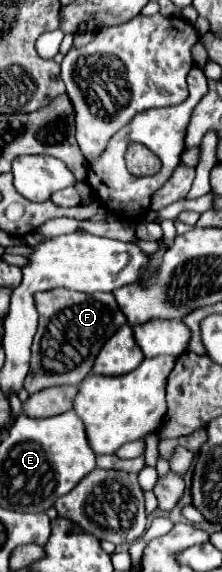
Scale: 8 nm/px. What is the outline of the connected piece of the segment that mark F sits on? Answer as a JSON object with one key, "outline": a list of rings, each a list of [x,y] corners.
{"outline":[[[54,288],[38,292],[34,300],[40,314],[40,324],[32,344],[30,372],[24,380],[24,388],[28,390],[28,394],[36,394],[50,386],[80,384],[92,372],[94,360],[104,342],[122,324],[126,324],[126,316],[118,308],[114,294],[82,294],[66,288]]]}

